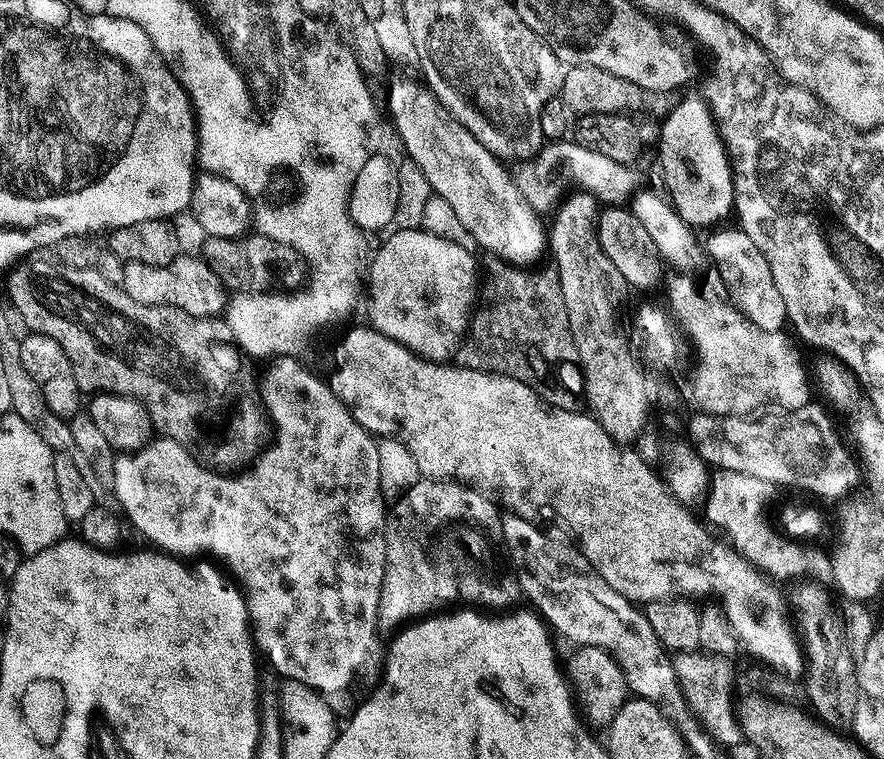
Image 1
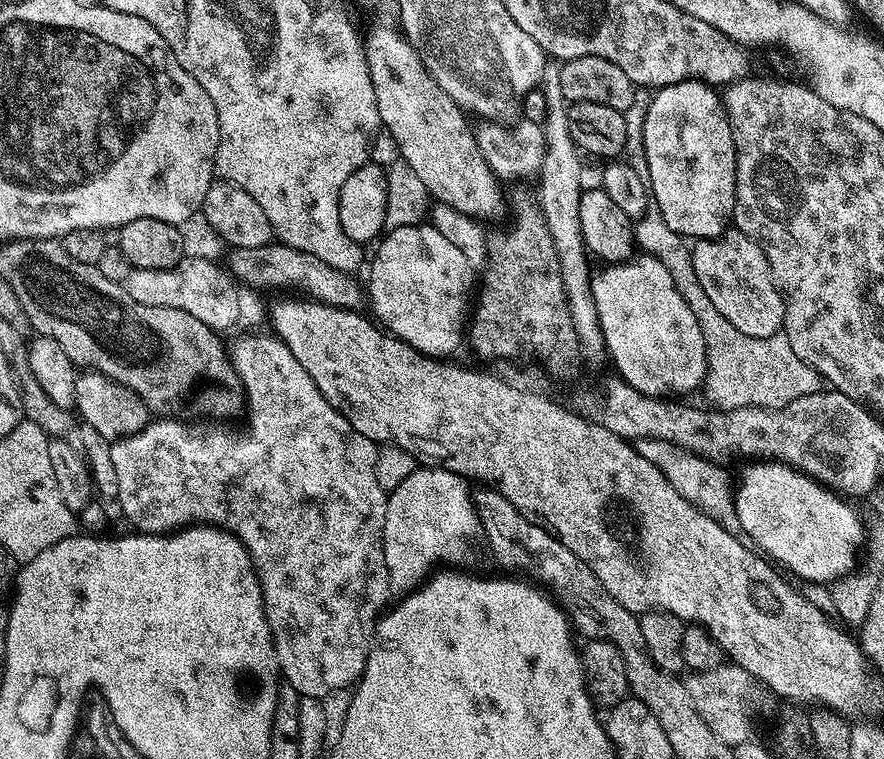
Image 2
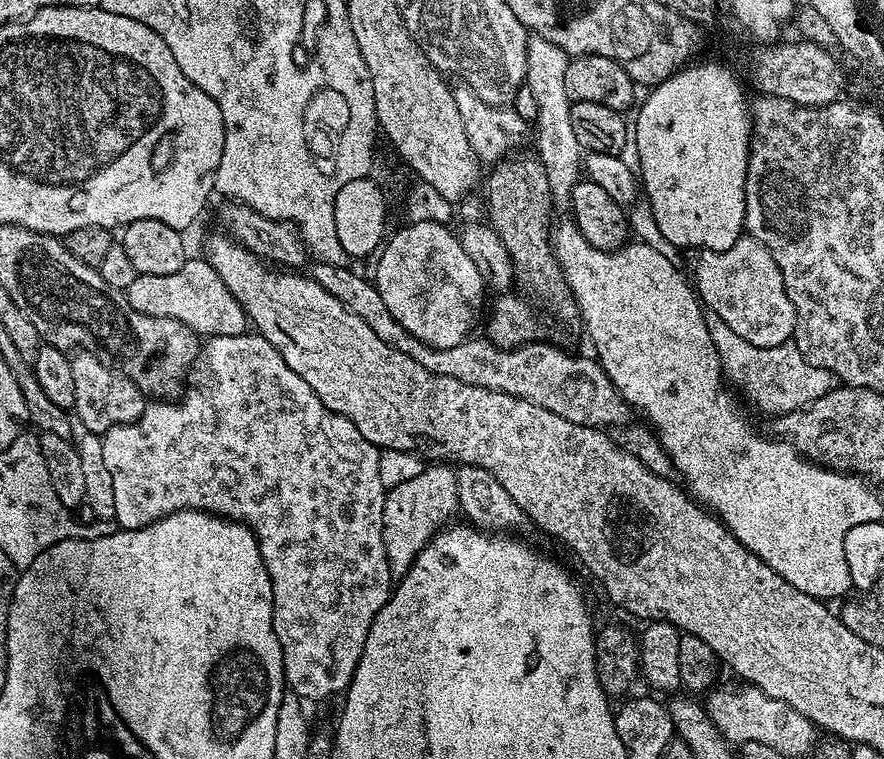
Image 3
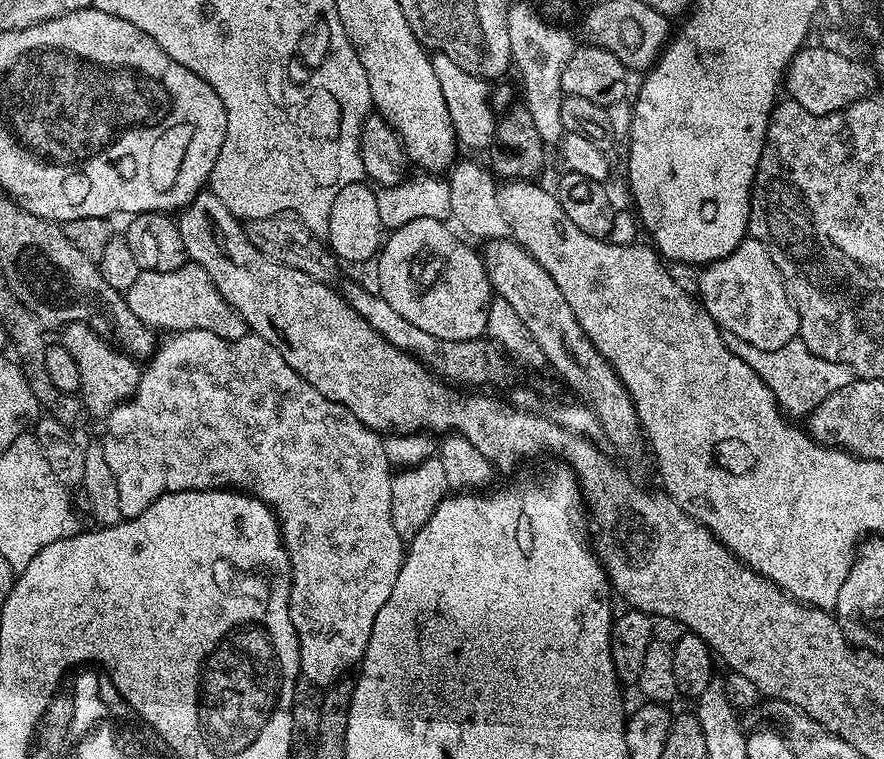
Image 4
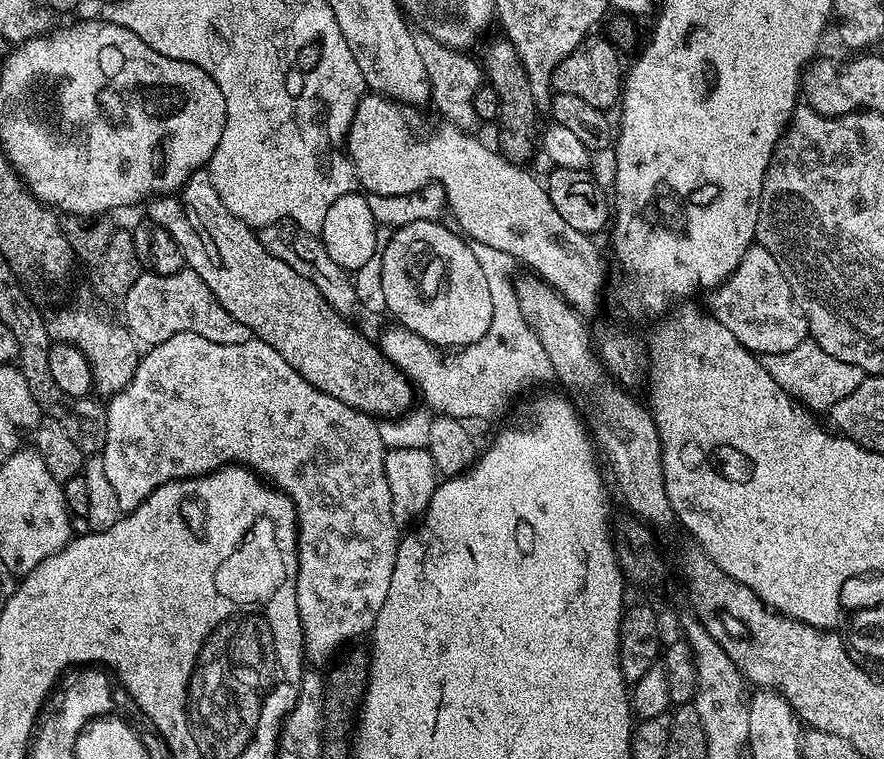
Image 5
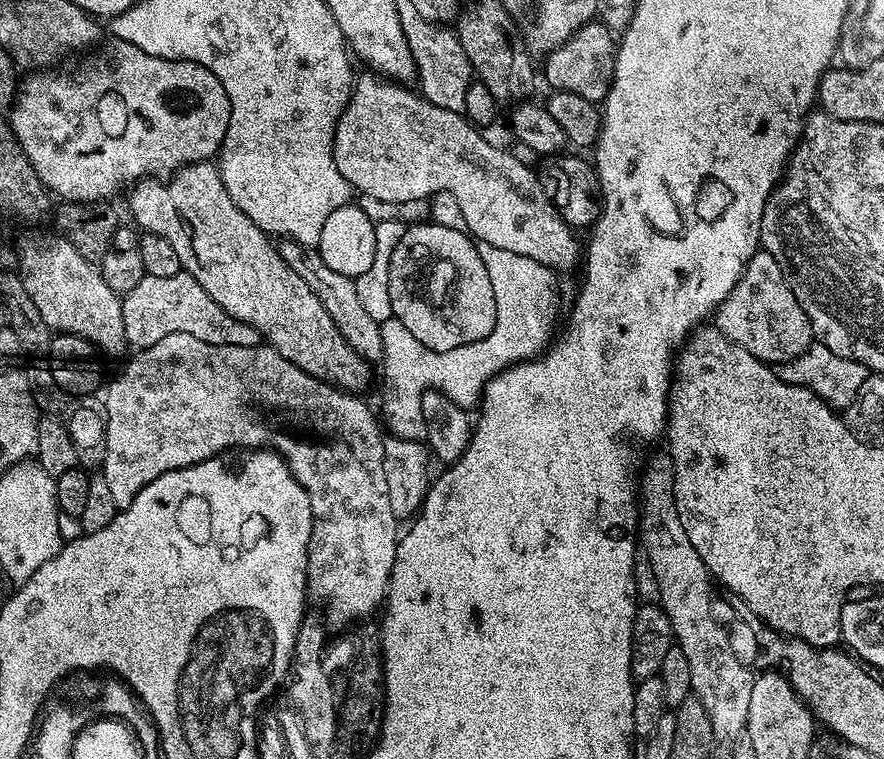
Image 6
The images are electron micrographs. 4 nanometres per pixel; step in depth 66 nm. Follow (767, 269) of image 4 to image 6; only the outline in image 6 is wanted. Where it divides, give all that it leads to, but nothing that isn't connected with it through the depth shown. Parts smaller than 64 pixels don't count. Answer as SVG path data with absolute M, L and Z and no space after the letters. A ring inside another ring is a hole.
M763 250L756 251L744 265L744 273L716 309L714 324L722 334L726 334L726 338L730 338L730 342L742 346L742 350L750 350L754 358L769 366L779 366L785 360L793 360L805 352L814 340L812 324L802 306L798 306L798 298L794 298L784 271L775 258Z

